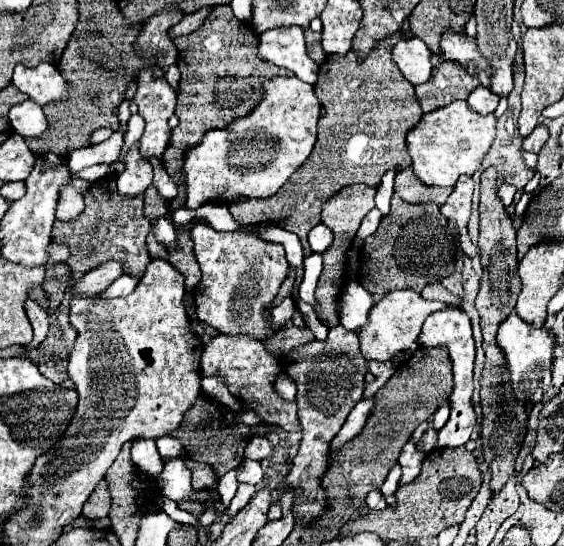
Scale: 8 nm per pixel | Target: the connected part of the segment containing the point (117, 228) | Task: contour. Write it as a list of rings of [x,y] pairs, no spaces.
[[[108,174],[106,178],[92,182],[86,198],[84,212],[74,220],[56,220],[52,228],[52,240],[60,240],[68,244],[70,256],[66,264],[72,270],[92,270],[108,260],[120,260],[126,268],[126,274],[142,276],[150,262],[150,254],[146,250],[146,236],[150,232],[150,220],[144,216],[144,196],[124,196],[118,194],[116,174]]]

